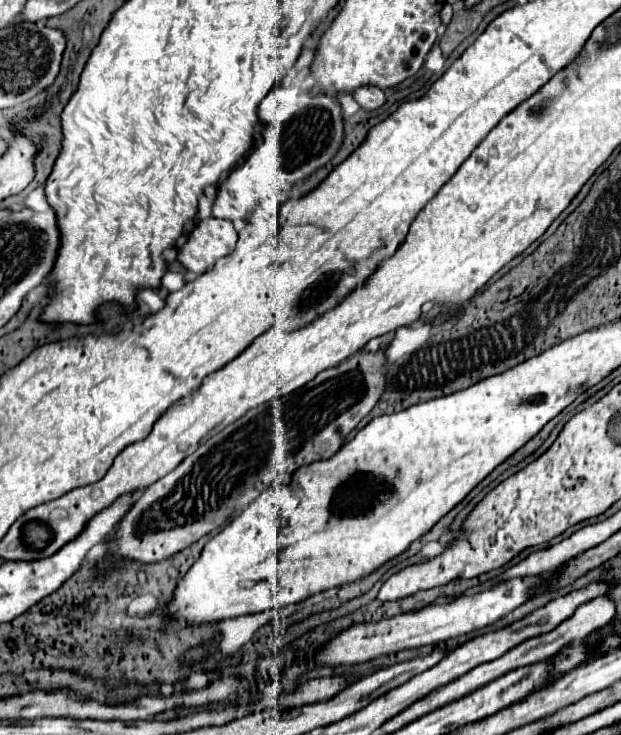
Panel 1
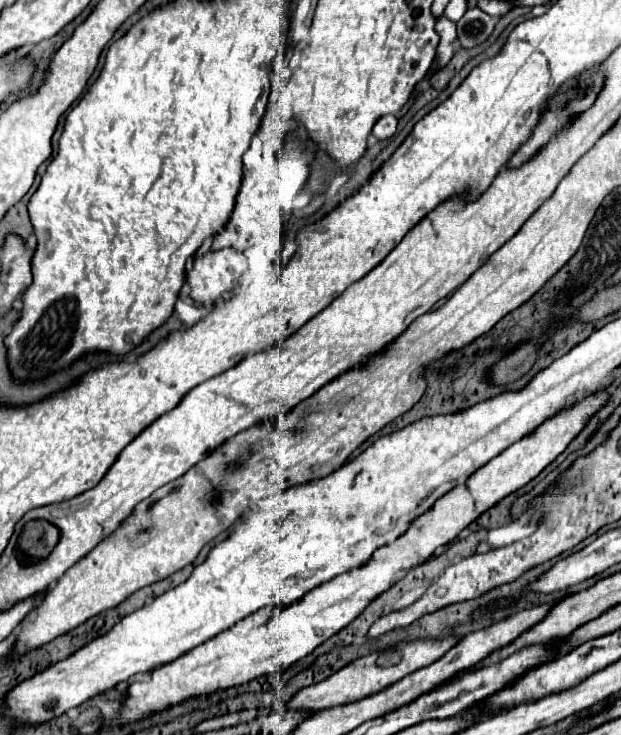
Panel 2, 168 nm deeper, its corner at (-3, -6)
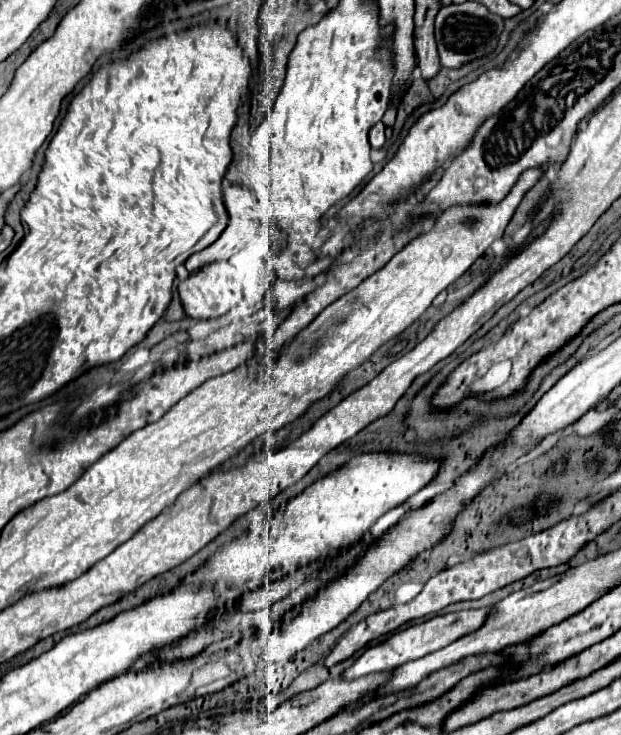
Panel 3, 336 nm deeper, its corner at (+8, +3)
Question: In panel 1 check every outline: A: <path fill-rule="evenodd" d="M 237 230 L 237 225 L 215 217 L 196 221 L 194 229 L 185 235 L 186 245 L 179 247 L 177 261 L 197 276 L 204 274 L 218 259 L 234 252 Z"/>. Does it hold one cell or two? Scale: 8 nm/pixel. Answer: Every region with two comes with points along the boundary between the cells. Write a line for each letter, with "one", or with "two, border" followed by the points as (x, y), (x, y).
A: one

